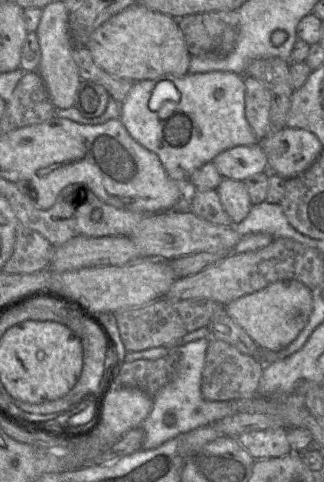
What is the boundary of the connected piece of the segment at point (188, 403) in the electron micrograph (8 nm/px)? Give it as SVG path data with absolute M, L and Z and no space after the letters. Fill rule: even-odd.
M212 338L194 340L171 349L170 381L153 397L153 407L142 423L144 440L142 449L154 449L166 441L196 428L213 424L237 413L235 401L209 401L201 391L202 373Z

